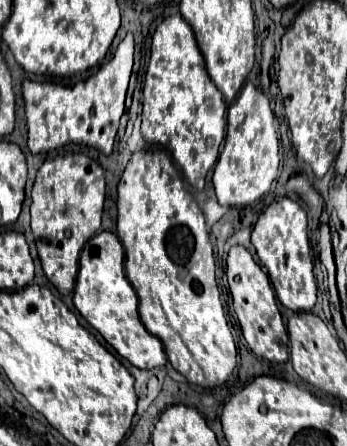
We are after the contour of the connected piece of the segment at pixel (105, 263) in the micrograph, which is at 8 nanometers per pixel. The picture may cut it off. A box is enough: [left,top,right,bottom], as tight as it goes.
[73,232,167,368]

